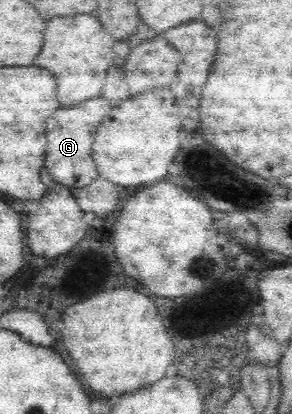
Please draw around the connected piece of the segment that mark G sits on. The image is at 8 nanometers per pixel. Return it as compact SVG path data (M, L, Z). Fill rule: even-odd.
M92 98L90 102L80 102L78 106L70 106L70 108L60 108L56 110L56 114L52 114L46 122L46 138L48 138L48 154L46 154L46 166L50 176L64 184L64 186L86 186L90 184L98 172L96 166L92 162L92 132L90 132L90 118L92 114L96 114L96 126L100 124L100 120L112 110L112 106L108 104L106 98Z

